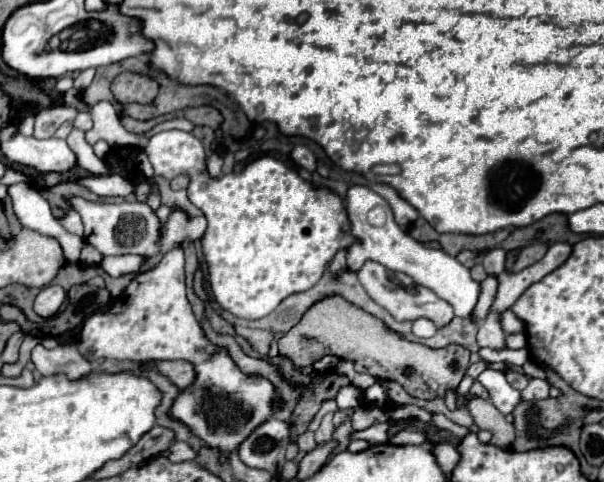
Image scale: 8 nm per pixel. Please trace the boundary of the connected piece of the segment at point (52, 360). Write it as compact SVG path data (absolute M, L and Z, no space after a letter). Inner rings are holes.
M61 344L53 350L47 350L43 346L35 346L31 360L35 362L35 368L43 376L65 374L71 380L79 380L79 378L93 372L91 362L79 354L75 344Z

